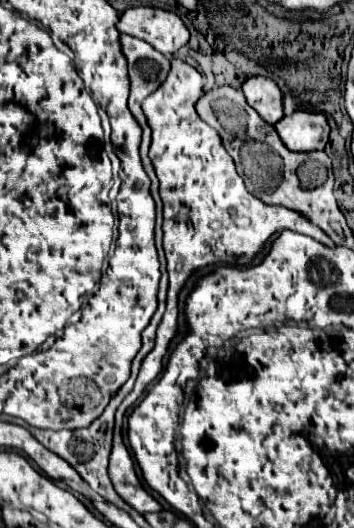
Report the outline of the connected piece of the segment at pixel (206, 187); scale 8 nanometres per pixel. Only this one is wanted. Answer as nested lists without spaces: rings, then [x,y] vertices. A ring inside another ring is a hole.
[[[173,59],[171,73],[161,83],[161,87],[143,101],[143,111],[153,131],[153,141],[149,149],[149,159],[155,167],[157,179],[161,181],[161,199],[163,199],[163,249],[167,255],[169,287],[166,298],[166,310],[159,329],[153,351],[143,359],[139,377],[133,391],[123,399],[115,413],[115,433],[113,433],[113,451],[109,461],[109,477],[123,501],[127,501],[135,511],[161,511],[161,505],[143,489],[141,481],[135,475],[133,459],[123,443],[123,417],[127,409],[141,397],[145,387],[157,379],[163,369],[163,355],[177,331],[179,314],[178,295],[185,279],[199,267],[213,263],[249,263],[263,247],[263,243],[277,231],[291,229],[303,235],[309,235],[327,247],[335,243],[313,223],[307,223],[299,213],[285,207],[269,207],[255,199],[243,185],[243,179],[237,175],[231,157],[225,153],[225,147],[219,139],[219,133],[213,127],[207,127],[195,111],[195,103],[203,95],[203,75],[187,65],[185,61]],[[187,209],[191,221],[179,223],[175,215]]]

